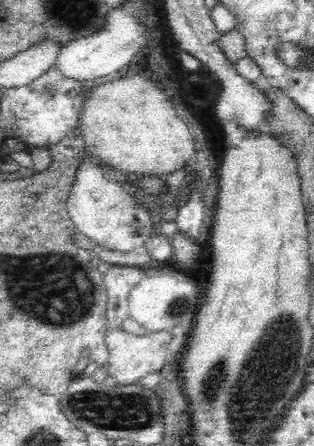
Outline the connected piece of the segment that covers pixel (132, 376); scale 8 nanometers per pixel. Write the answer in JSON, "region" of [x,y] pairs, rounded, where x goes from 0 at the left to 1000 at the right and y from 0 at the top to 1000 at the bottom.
{"region":[[[389,735],[344,740],[334,756],[334,774],[347,789],[341,841],[363,845],[382,865],[417,865],[439,859],[452,845],[510,832],[522,823],[538,789],[538,771],[551,758],[541,742],[475,744],[452,753],[433,753],[414,744],[398,744]]]}

